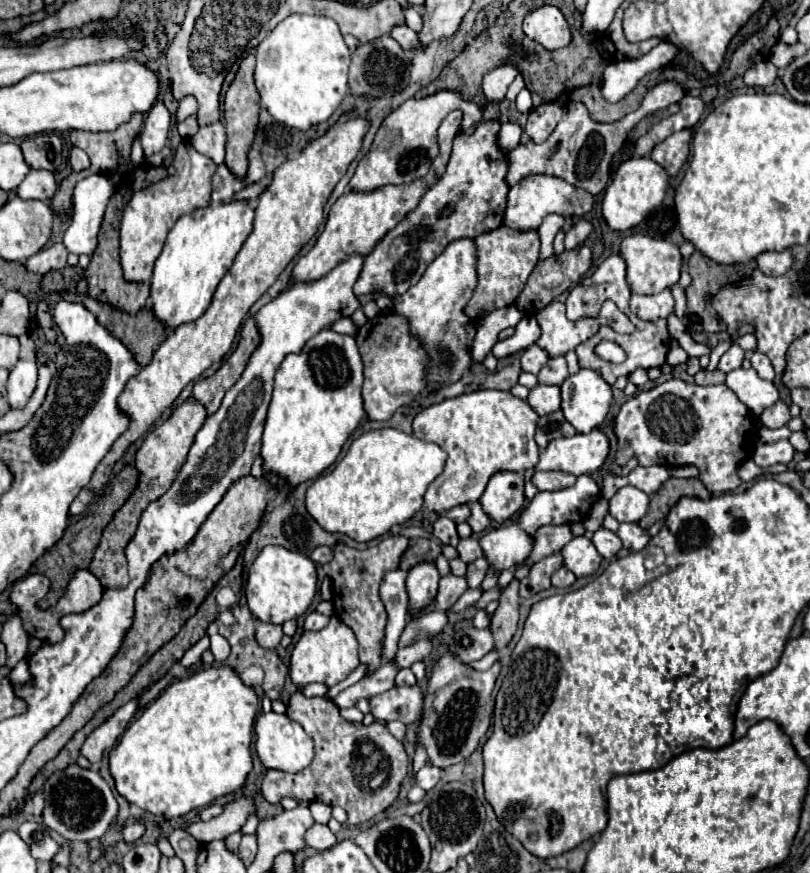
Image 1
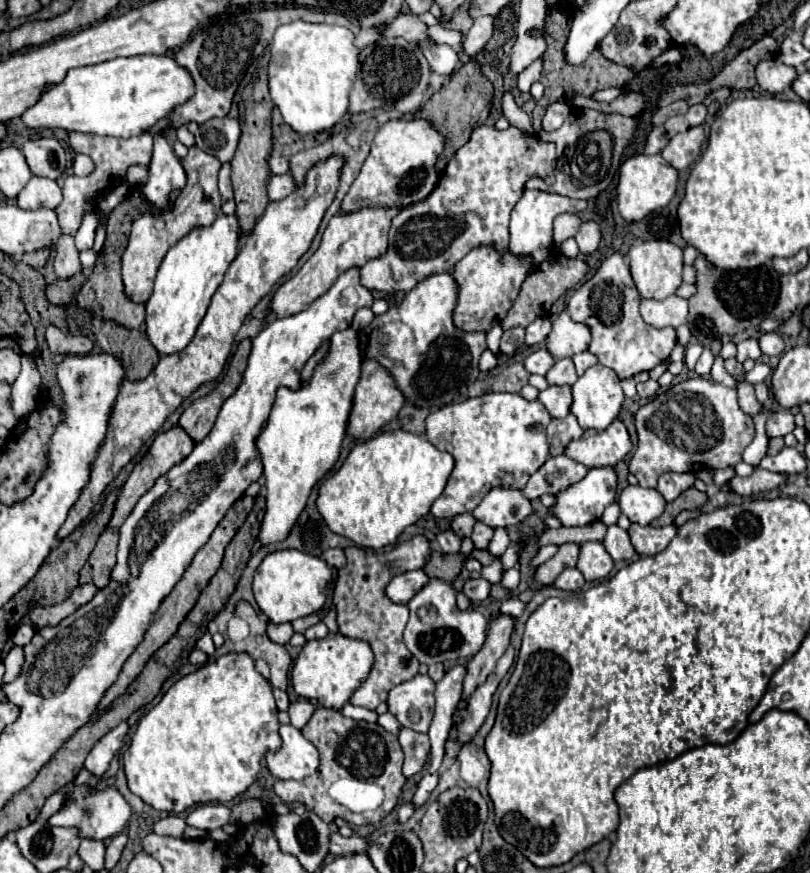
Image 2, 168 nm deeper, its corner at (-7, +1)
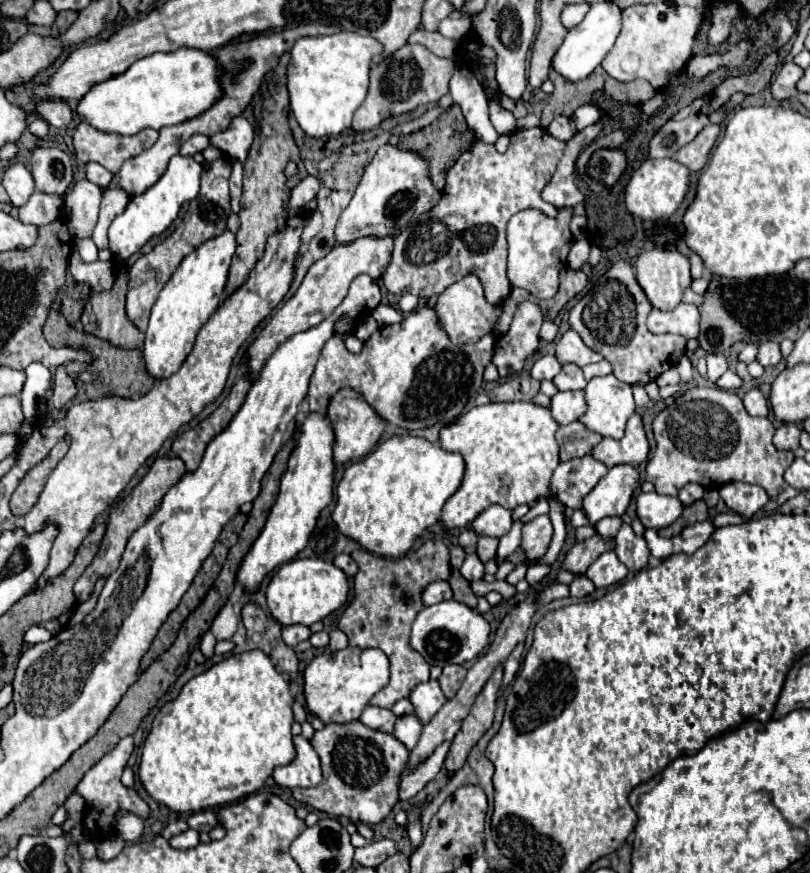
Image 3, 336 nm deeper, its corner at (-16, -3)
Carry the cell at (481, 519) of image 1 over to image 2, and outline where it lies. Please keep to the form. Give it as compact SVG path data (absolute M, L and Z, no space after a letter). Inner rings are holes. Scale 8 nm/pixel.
M477 522L475 528L473 528L473 534L471 534L471 540L473 540L475 548L479 548L479 550L487 550L491 538L493 538L493 530L491 530L489 526Z

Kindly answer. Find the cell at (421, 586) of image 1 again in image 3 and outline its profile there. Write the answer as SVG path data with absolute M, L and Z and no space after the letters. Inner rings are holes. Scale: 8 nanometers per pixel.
M444 600L440 604L426 606L420 610L412 624L410 646L418 654L422 654L430 666L444 668L446 664L464 664L478 658L478 654L488 646L488 636L490 624L484 616L480 616L462 602Z

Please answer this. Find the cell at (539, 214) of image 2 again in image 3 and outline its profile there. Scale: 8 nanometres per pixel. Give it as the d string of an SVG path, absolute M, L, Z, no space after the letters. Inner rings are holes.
M528 208L514 214L508 222L508 280L512 286L526 288L536 298L552 298L558 292L558 272L566 264L566 256L574 244L570 220L574 210L560 208L558 216L548 216L542 210Z

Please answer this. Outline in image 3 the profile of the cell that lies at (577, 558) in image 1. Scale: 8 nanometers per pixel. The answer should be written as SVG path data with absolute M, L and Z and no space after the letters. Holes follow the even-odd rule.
M608 550L602 556L598 556L586 572L586 576L596 584L596 588L612 586L612 584L624 580L626 574L628 574L628 568L618 560L614 550Z

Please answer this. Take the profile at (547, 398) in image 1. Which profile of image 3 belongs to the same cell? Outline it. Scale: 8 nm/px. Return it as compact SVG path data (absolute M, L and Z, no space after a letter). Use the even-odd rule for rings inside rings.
M558 392L552 396L550 412L558 424L570 424L572 420L578 420L586 412L586 402L584 402L584 392Z

